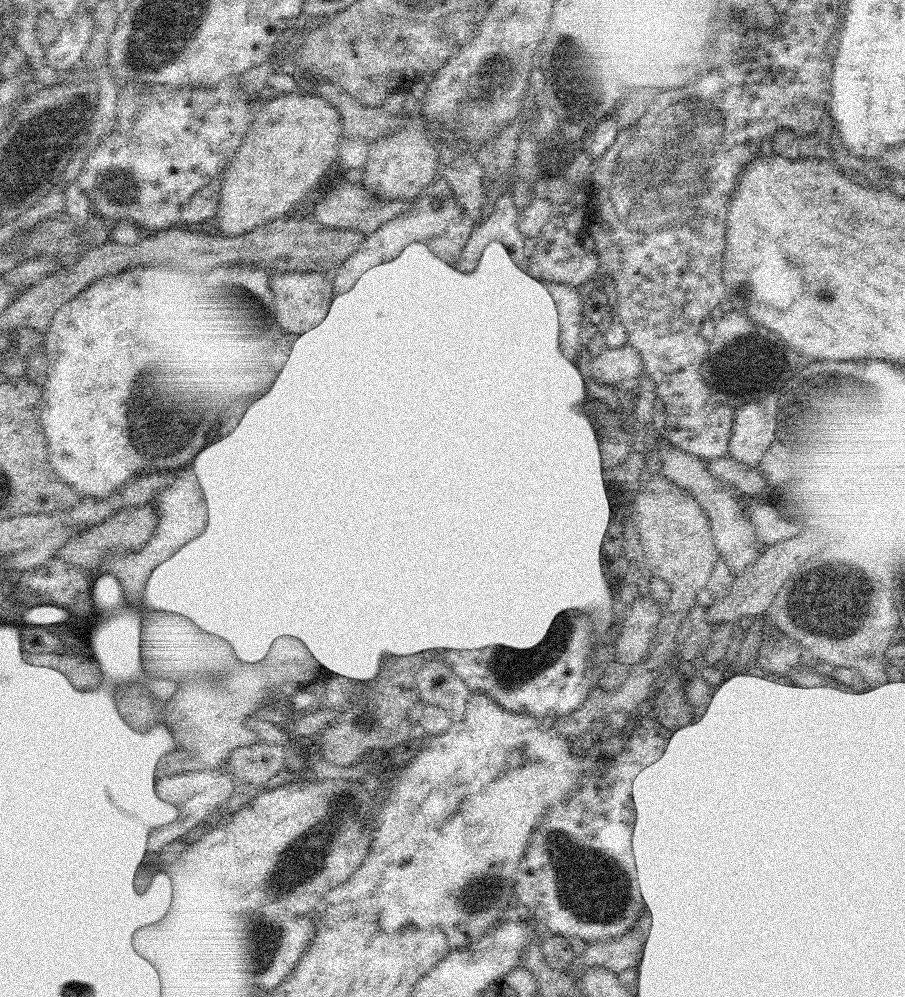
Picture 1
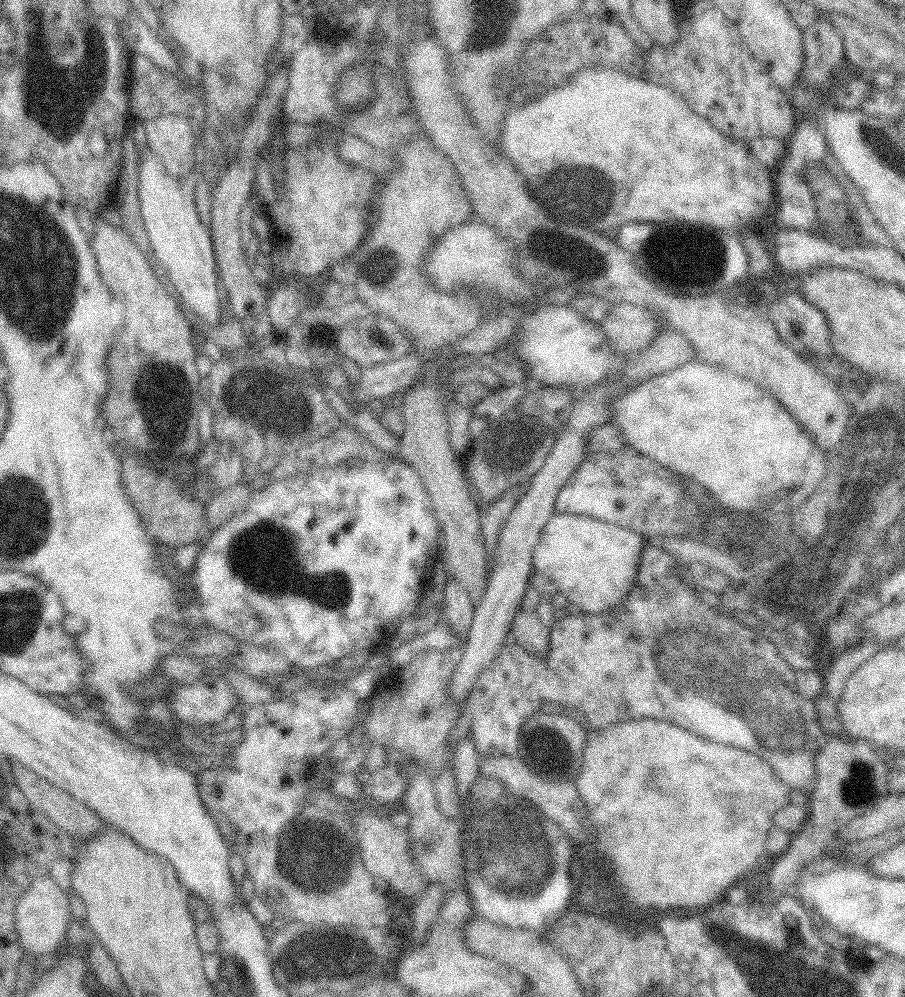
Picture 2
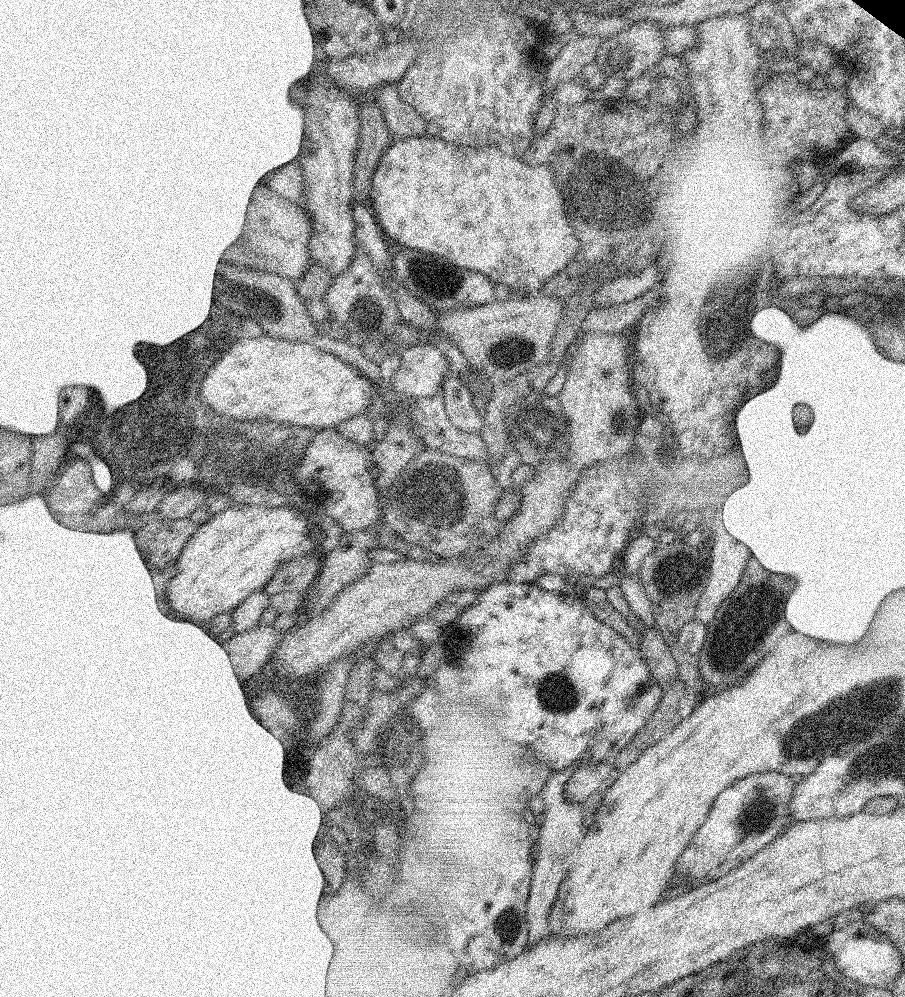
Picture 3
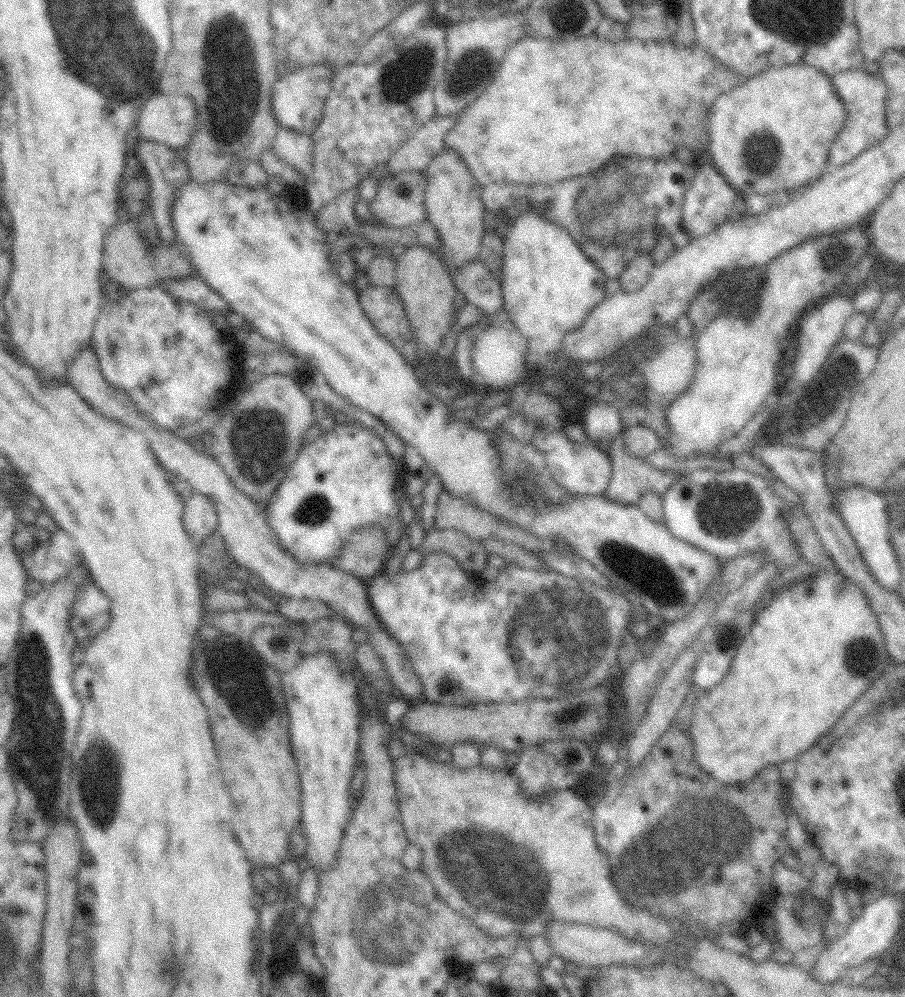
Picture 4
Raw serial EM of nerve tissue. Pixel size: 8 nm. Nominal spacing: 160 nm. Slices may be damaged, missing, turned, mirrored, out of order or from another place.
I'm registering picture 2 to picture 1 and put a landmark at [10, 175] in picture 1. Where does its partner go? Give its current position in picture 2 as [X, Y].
[793, 43]

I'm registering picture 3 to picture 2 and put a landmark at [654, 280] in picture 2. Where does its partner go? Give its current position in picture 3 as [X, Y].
[444, 322]

